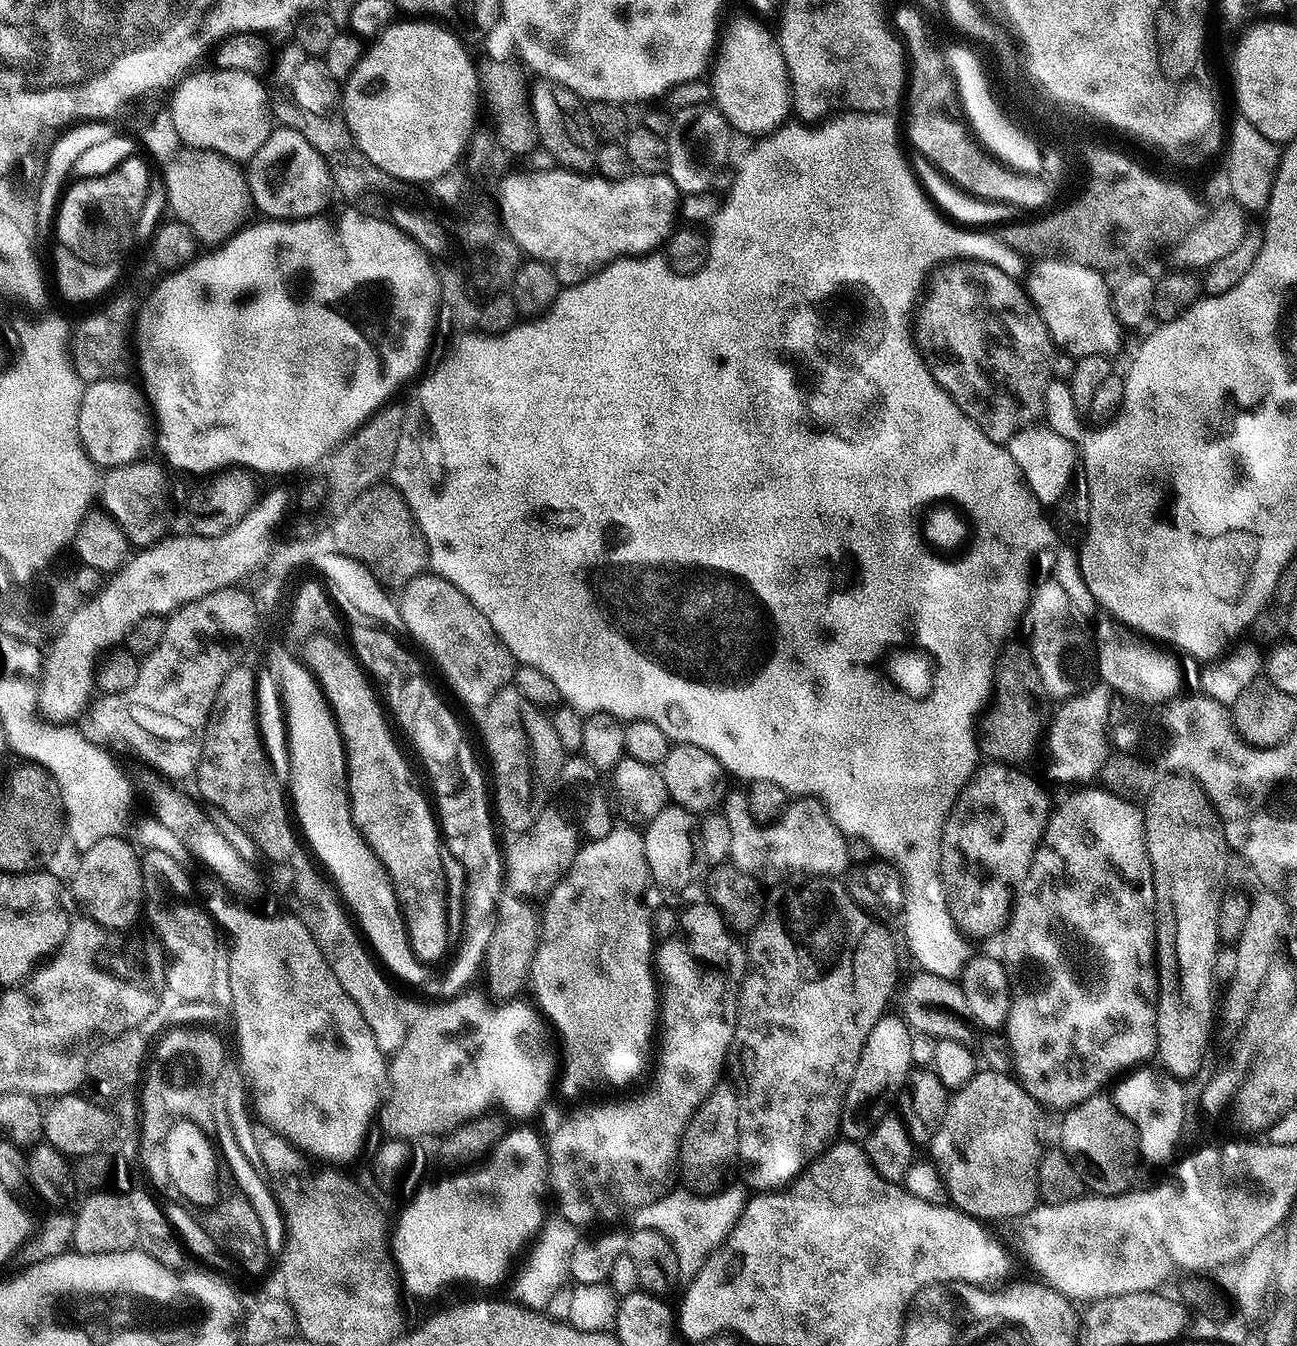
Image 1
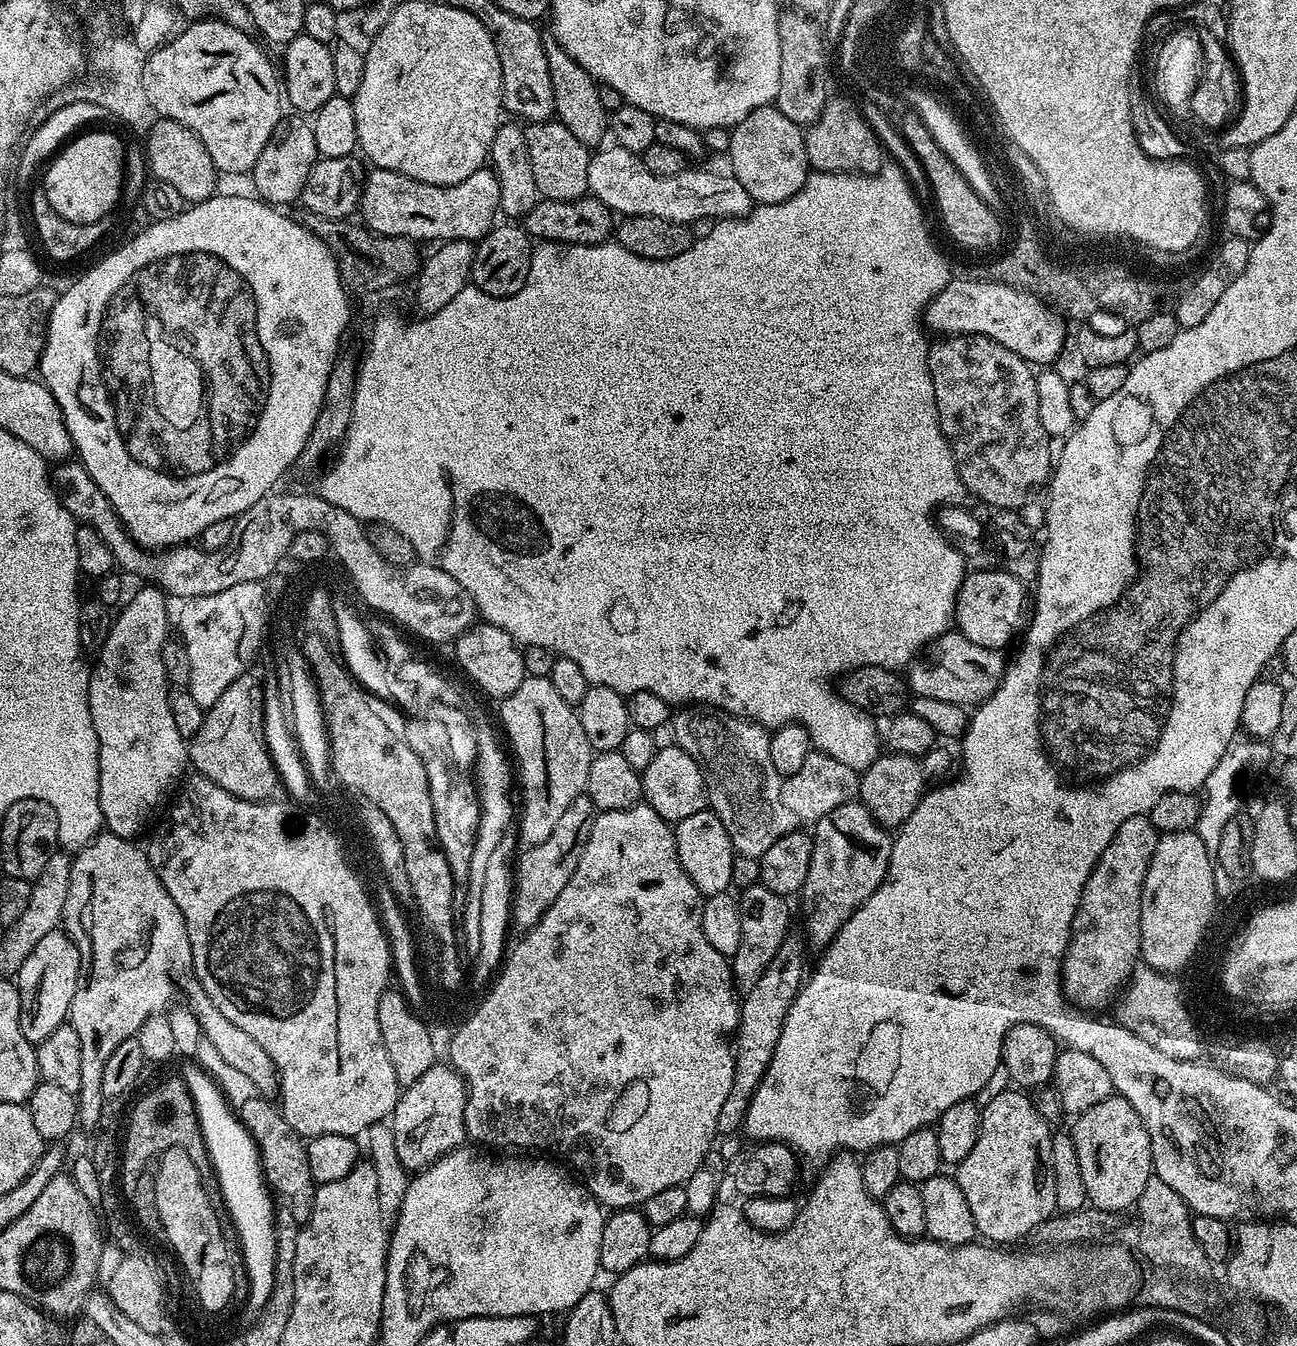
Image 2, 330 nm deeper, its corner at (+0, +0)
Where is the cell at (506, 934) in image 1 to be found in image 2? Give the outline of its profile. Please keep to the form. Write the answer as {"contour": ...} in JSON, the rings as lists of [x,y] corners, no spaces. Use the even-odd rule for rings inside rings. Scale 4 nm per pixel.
{"contour":[[[434,1063],[421,1078],[405,1087],[390,1117],[398,1158],[403,1168],[412,1174],[423,1172],[447,1152],[455,1152],[466,1140],[464,1115],[468,1105],[468,1087],[455,1068],[444,1064]]]}

